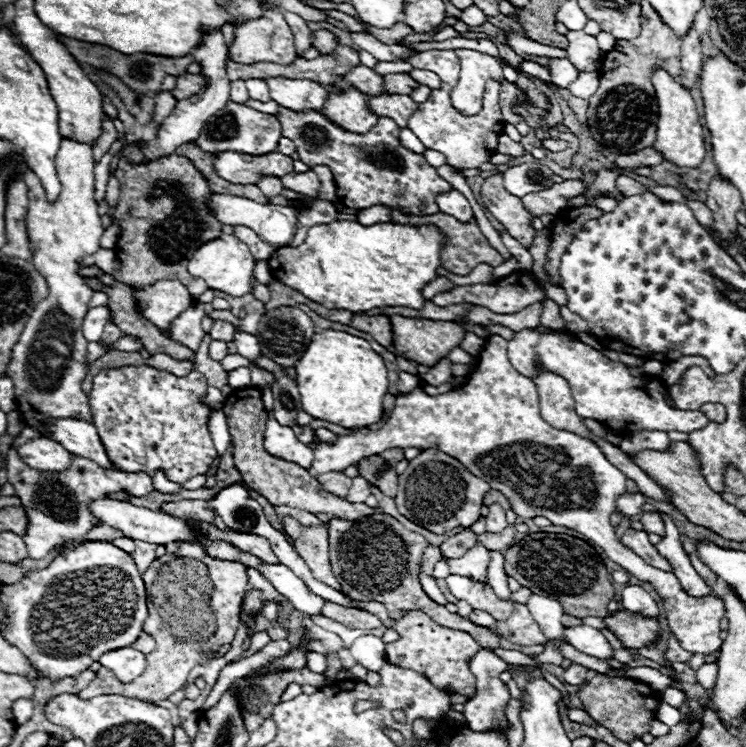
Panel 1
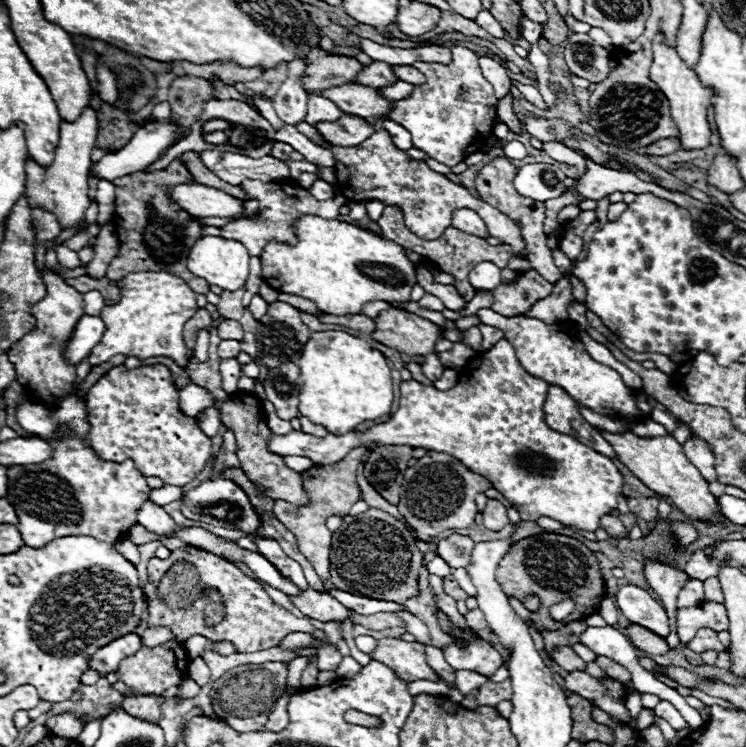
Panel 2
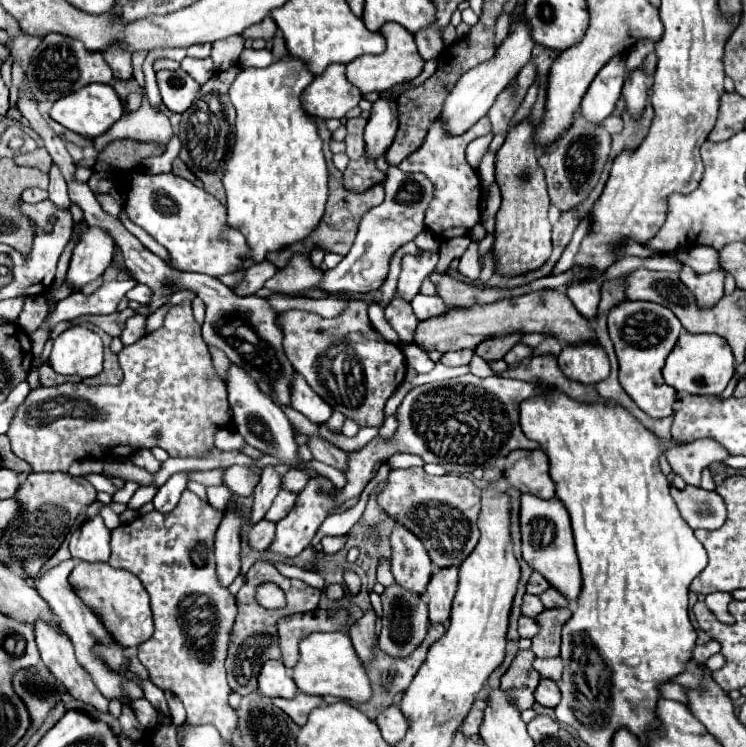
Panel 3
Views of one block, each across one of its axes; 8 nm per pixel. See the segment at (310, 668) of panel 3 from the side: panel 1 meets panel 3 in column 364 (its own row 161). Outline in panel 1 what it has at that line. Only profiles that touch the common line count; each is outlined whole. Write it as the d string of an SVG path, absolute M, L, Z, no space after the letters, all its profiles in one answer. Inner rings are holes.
M658 68L652 74L652 84L658 94L658 104L660 104L660 118L658 118L658 152L674 164L684 164L684 166L698 166L706 154L706 142L702 134L702 124L700 116L696 110L696 102L690 94L688 88L684 88L676 78L672 78L666 70Z

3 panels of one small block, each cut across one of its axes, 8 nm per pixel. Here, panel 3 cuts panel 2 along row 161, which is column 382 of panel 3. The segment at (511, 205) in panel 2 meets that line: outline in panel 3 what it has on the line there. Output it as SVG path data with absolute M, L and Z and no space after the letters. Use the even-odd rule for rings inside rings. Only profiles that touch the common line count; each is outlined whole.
M392 468L386 488L378 494L378 504L396 524L408 526L424 542L436 568L460 566L478 544L480 532L476 522L482 506L482 490L466 476L430 476L422 468Z

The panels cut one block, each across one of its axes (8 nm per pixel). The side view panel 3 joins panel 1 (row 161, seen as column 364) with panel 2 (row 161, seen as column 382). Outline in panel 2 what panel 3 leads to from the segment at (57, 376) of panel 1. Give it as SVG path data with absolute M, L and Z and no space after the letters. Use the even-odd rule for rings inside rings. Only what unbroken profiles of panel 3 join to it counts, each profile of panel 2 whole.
M92 106L84 108L82 116L74 122L66 122L62 118L60 124L60 140L54 150L54 162L44 168L32 156L26 158L26 198L30 206L38 206L42 210L54 212L56 218L60 220L62 228L76 224L78 220L84 218L86 208L90 206L88 200L88 170L92 166L90 154L94 146L94 136L96 136L96 112Z

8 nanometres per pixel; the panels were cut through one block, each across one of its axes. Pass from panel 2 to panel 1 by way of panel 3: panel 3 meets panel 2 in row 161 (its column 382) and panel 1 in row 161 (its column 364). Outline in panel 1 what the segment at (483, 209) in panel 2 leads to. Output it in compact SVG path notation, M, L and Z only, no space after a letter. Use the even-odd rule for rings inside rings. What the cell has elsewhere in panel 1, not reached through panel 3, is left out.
M282 108L278 120L284 128L284 136L294 140L296 152L304 164L310 168L318 164L330 168L340 196L338 202L346 208L364 210L382 204L412 216L426 216L438 212L436 196L454 190L436 174L422 154L410 152L400 144L400 128L390 118L378 118L376 126L366 136L330 124L330 120L320 112L290 112L288 108Z

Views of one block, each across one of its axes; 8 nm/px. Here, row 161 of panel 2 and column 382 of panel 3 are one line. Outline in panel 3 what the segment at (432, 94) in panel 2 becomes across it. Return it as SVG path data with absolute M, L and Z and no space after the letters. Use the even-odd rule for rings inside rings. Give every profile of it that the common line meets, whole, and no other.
M474 374L458 376L442 384L424 384L412 388L396 410L398 428L390 438L376 436L362 450L346 452L348 466L344 470L346 486L336 494L340 504L362 494L364 486L374 474L378 462L390 460L394 454L408 452L420 456L424 462L444 466L452 474L472 474L478 466L502 466L506 456L518 448L538 448L536 442L528 440L518 424L518 406L522 400L532 398L536 388L530 382L512 378L478 378Z

